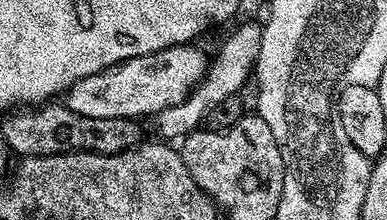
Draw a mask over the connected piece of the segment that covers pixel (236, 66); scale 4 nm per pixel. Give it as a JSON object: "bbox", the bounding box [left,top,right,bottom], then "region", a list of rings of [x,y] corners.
{"bbox":[157,20,262,142],"region":[[[250,20],[247,24],[242,24],[226,41],[222,44],[218,60],[209,65],[206,69],[206,75],[202,81],[194,85],[192,91],[187,92],[186,96],[180,102],[168,104],[161,112],[157,113],[158,132],[163,141],[174,142],[179,138],[195,131],[205,121],[208,110],[216,106],[219,102],[224,102],[224,98],[237,96],[240,86],[255,71],[258,55],[260,54],[260,42],[262,41],[262,24],[259,21]]]}

